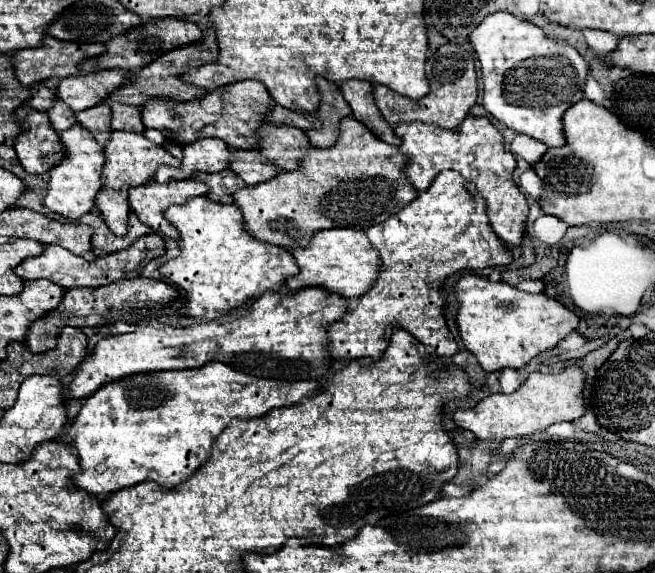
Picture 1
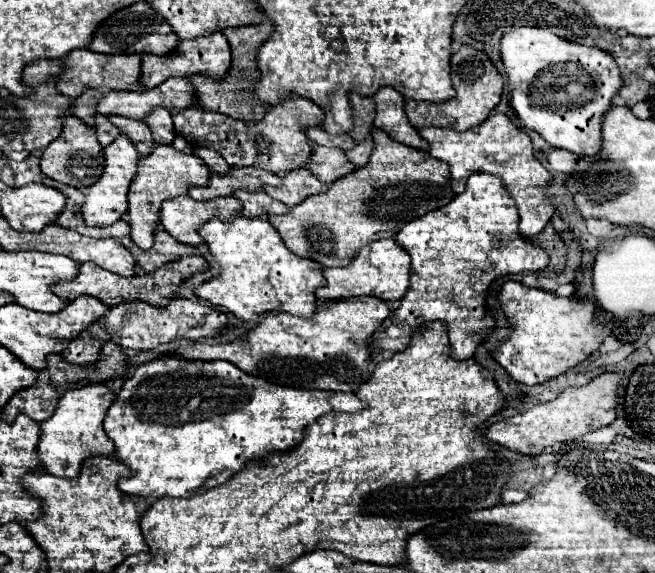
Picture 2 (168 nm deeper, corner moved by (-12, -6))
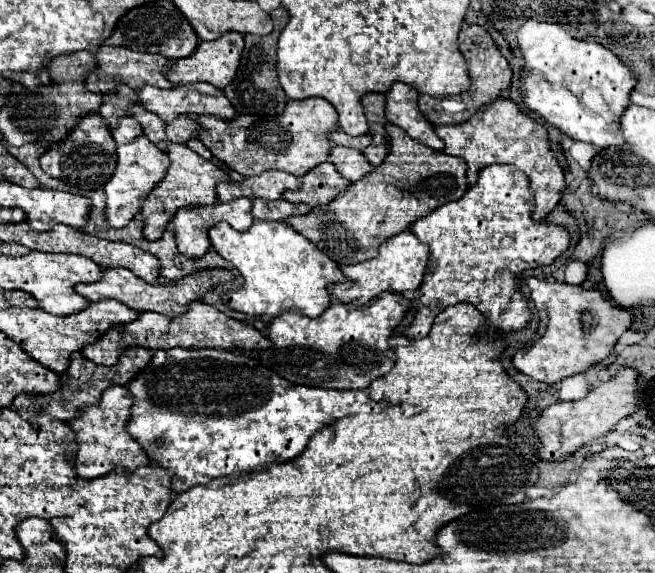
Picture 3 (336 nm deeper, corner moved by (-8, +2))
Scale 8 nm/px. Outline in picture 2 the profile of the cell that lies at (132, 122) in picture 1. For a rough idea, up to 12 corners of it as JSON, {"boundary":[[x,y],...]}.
{"boundary":[[156,108],[144,118],[156,144],[172,144],[172,116],[166,108]]}

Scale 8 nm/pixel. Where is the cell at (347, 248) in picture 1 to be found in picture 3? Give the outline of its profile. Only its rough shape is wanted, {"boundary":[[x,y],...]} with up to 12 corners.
{"boundary":[[412,232],[374,260],[342,266],[334,302],[362,306],[386,290],[416,290],[430,248]]}

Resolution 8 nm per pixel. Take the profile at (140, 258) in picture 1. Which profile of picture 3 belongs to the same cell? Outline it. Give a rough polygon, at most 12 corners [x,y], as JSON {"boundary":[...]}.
{"boundary":[[126,268],[78,284],[92,302],[112,298],[138,312],[182,316],[192,300],[234,282],[222,268],[178,282],[144,282]]}

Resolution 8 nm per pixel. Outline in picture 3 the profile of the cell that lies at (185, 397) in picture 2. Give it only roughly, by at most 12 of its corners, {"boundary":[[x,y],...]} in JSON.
{"boundary":[[156,350],[126,428],[174,494],[386,402],[250,354]]}

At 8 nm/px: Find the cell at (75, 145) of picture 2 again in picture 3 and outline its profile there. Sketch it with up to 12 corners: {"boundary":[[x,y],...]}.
{"boundary":[[100,114],[84,116],[40,158],[82,192],[104,188],[116,142]]}

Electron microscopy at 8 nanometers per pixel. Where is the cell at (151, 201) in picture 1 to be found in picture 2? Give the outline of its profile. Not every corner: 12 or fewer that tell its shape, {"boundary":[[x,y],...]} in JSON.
{"boundary":[[234,196],[164,200],[160,224],[182,244],[202,242],[198,228],[212,216],[240,214]]}

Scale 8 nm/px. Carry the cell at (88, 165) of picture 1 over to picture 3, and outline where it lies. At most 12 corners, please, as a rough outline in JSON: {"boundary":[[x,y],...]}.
{"boundary":[[146,136],[118,146],[106,220],[124,228],[168,172]]}

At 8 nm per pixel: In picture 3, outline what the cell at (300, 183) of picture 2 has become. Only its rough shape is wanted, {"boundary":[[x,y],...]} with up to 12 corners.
{"boundary":[[324,162],[302,176],[302,188],[284,192],[294,204],[320,206],[346,186],[336,166]]}

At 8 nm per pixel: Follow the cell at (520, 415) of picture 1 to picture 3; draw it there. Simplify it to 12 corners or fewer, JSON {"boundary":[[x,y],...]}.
{"boundary":[[622,368],[586,398],[530,422],[538,456],[564,460],[638,408],[638,372]]}

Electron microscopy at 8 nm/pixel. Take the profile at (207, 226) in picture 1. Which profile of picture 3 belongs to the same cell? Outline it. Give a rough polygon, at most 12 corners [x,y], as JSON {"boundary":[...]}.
{"boundary":[[220,222],[214,250],[244,286],[232,310],[316,318],[340,266],[286,222]]}

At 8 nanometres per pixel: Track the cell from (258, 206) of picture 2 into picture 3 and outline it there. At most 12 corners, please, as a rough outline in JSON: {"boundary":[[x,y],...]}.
{"boundary":[[252,200],[256,220],[288,220],[308,214],[306,204],[286,200]]}

